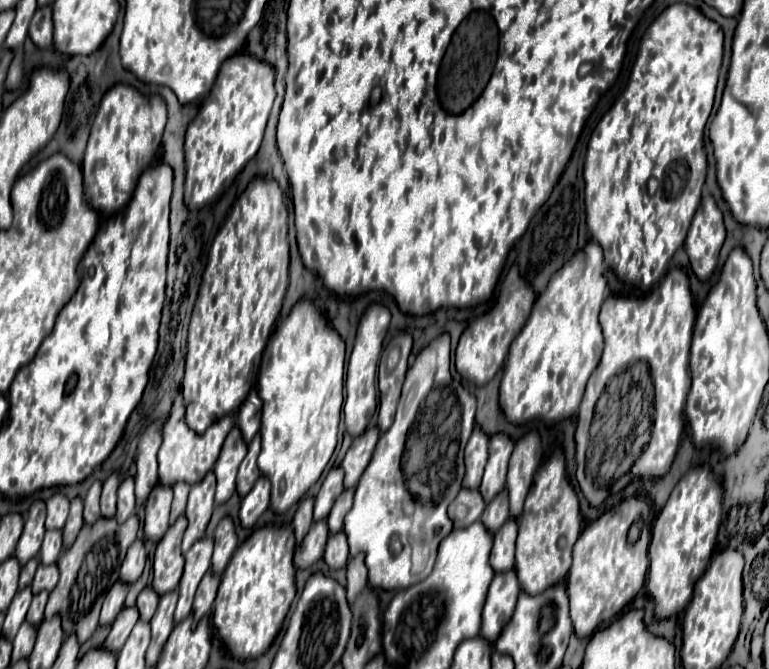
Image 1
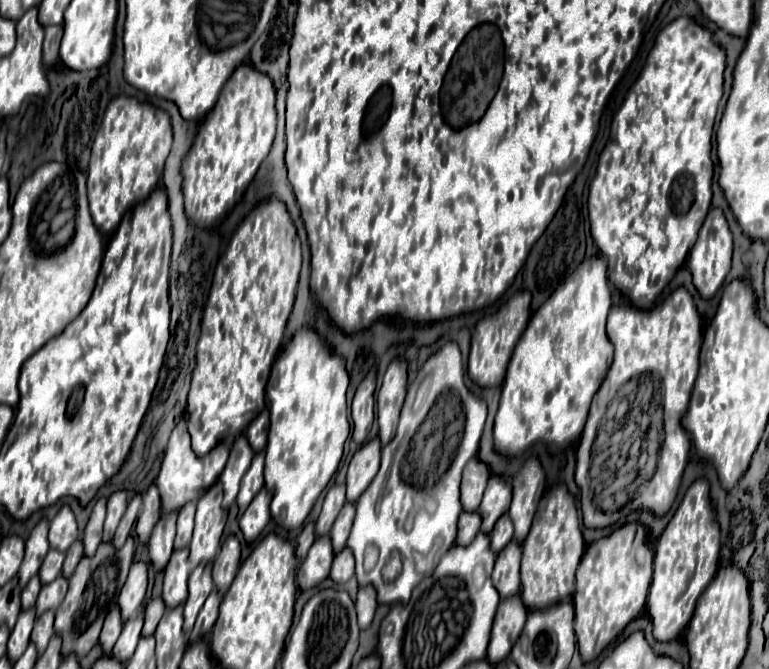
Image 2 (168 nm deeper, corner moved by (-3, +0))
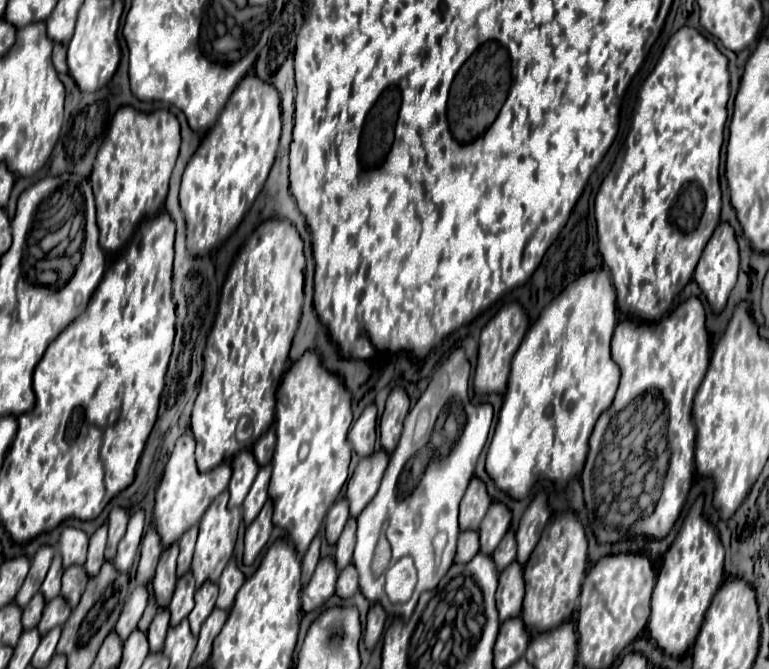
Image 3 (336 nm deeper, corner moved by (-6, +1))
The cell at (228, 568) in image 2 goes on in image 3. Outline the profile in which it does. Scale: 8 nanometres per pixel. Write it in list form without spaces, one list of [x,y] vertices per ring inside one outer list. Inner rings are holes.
[[[231,558],[229,564],[227,564],[227,568],[223,570],[219,582],[217,582],[217,584],[219,584],[219,598],[217,598],[217,606],[219,606],[219,608],[229,610],[229,608],[233,606],[235,594],[237,594],[237,590],[241,588],[243,580],[245,580],[243,572],[237,568],[235,558]]]

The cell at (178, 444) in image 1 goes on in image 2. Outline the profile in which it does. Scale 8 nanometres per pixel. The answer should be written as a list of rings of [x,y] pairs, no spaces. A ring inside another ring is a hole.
[[[182,419],[176,425],[176,429],[172,431],[168,449],[162,459],[162,469],[156,479],[156,487],[160,491],[160,501],[162,501],[162,513],[166,513],[166,515],[174,513],[174,511],[180,511],[188,501],[198,501],[218,481],[226,461],[228,461],[226,443],[220,443],[206,457],[196,457],[194,451],[190,449],[190,435],[186,431],[186,421]]]

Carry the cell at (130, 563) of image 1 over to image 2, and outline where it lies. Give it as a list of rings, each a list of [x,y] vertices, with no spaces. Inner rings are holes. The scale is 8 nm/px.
[[[138,561],[132,565],[128,581],[125,582],[118,595],[122,623],[136,615],[138,607],[142,605],[146,597],[146,587],[148,587],[148,567],[142,561]]]

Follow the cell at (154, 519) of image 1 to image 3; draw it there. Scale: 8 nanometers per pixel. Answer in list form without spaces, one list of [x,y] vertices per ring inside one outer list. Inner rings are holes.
[[[173,542],[169,548],[161,552],[157,572],[153,578],[153,592],[157,598],[159,606],[167,606],[171,600],[171,592],[175,590],[175,564],[177,564],[177,554],[179,554],[179,544]]]

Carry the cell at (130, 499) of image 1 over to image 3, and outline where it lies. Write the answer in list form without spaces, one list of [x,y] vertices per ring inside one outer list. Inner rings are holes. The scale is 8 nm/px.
[[[135,510],[131,514],[131,518],[129,518],[127,532],[121,538],[117,556],[113,560],[113,564],[117,566],[117,570],[131,572],[133,562],[135,562],[135,556],[137,556],[137,550],[139,550],[139,544],[141,544],[141,538],[143,538],[143,532],[145,532],[145,516],[143,516],[143,510]]]

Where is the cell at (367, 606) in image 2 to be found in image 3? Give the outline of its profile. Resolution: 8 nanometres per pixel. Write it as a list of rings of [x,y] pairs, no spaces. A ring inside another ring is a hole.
[[[373,602],[371,608],[369,608],[369,614],[367,614],[365,636],[363,636],[365,646],[367,646],[369,650],[373,650],[373,646],[377,644],[377,640],[379,640],[379,636],[381,636],[381,632],[383,632],[383,626],[385,626],[385,618],[387,618],[387,614],[385,614],[383,606],[381,606],[379,602]]]

